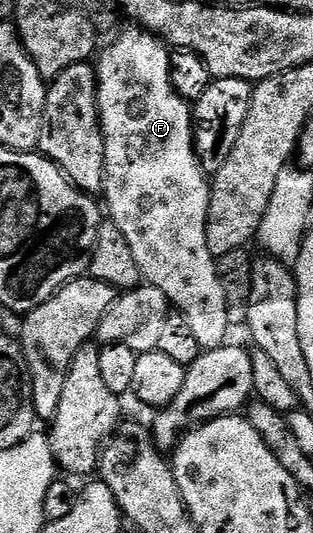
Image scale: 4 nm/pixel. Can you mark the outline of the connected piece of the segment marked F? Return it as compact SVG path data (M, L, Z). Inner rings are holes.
M140 26L130 27L130 32L125 32L105 53L100 53L96 61L97 70L97 108L101 111L101 132L105 135L105 191L103 193L103 204L107 209L108 219L123 230L123 236L127 238L131 252L135 254L135 262L139 262L139 270L142 277L148 283L154 284L159 290L167 294L170 305L180 315L191 322L191 330L195 338L199 338L199 344L203 350L210 348L226 347L229 336L229 296L225 287L222 273L217 273L218 261L211 254L207 246L207 222L209 221L209 194L211 191L211 180L204 168L201 166L201 157L197 155L195 143L195 112L190 101L184 100L171 82L171 48L156 33L146 31Z

